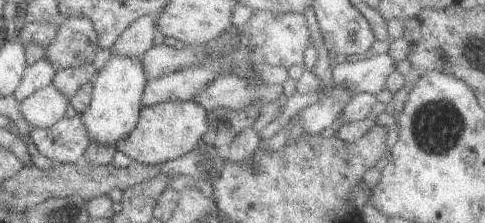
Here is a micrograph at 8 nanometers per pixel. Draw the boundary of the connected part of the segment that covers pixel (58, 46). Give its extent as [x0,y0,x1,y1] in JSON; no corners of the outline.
[43,17,99,72]

